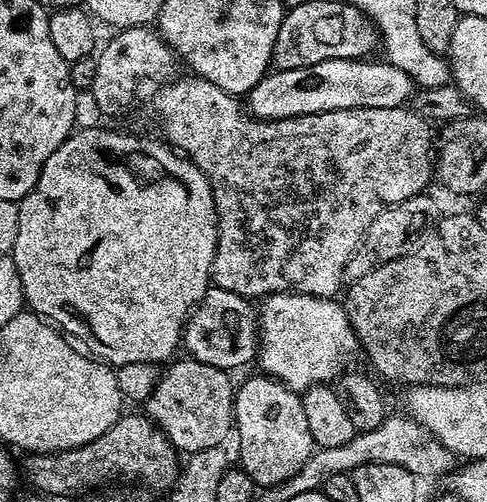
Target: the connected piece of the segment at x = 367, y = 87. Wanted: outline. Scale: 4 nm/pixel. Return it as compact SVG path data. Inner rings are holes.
M367 58L318 61L309 67L273 70L254 85L246 96L246 111L253 119L292 119L298 115L317 115L323 111L341 111L370 107L394 109L405 106L414 94L412 78L393 63L368 63Z

